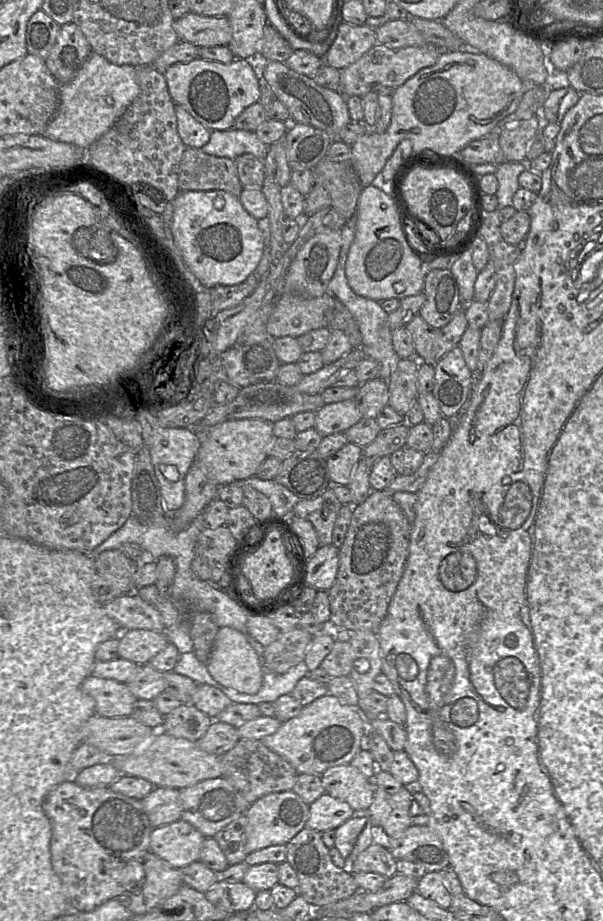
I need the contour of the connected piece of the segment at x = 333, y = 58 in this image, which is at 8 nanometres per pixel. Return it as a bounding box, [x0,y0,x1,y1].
[323,21,377,70]

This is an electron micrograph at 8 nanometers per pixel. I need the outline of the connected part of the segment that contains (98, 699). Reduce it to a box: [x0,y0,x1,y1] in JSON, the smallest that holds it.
[81,675,138,718]

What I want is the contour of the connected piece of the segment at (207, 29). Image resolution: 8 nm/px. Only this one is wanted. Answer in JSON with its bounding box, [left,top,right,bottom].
[174,12,232,47]

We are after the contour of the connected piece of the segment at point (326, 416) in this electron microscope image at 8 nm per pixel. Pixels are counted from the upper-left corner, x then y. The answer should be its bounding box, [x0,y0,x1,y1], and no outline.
[314,399,362,436]

